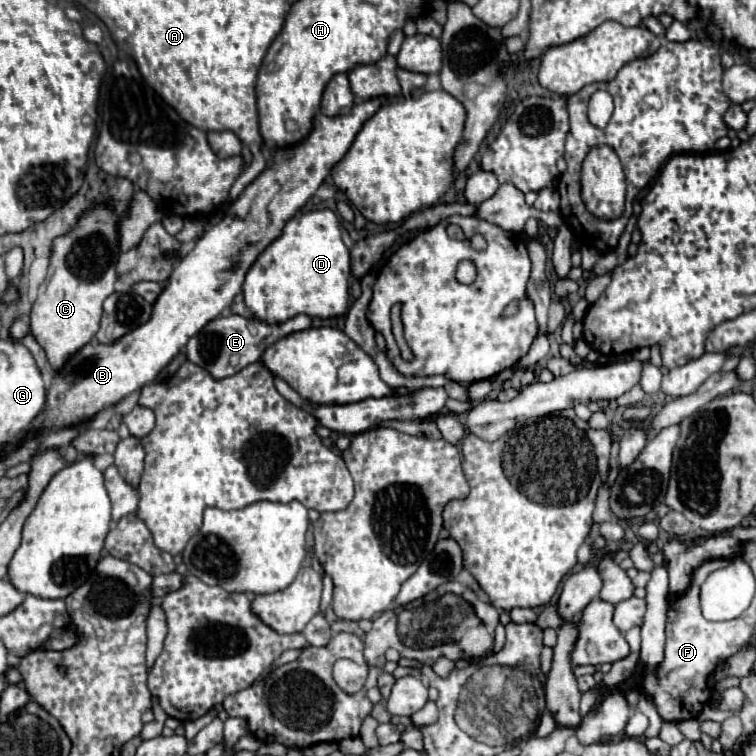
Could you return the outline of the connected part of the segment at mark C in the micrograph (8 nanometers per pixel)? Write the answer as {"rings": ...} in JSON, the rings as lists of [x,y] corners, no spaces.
{"rings":[[[99,205],[85,213],[77,227],[63,237],[57,237],[51,251],[51,265],[37,301],[31,309],[31,335],[45,349],[53,371],[89,343],[99,331],[103,301],[113,293],[117,281],[115,263],[119,257],[119,215],[109,207]]]}

